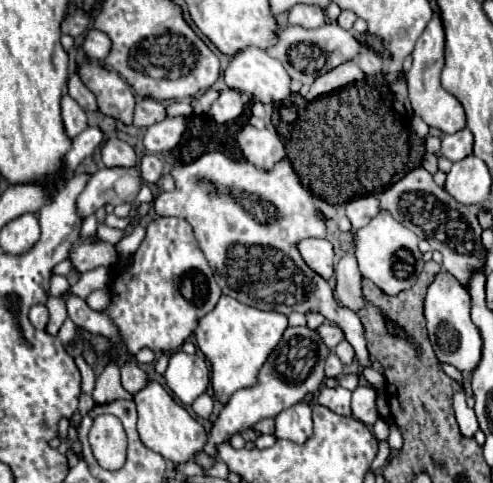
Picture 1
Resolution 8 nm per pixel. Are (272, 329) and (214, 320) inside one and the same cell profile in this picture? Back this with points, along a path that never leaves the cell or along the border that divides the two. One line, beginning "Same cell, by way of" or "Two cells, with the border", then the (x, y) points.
Same cell, by way of (248, 322), (239, 317), (220, 326)

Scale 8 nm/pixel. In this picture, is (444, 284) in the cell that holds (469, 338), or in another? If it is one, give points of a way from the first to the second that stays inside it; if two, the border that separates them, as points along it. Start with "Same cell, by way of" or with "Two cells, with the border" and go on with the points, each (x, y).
Same cell, by way of (452, 304)

